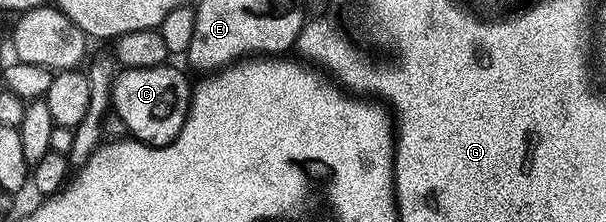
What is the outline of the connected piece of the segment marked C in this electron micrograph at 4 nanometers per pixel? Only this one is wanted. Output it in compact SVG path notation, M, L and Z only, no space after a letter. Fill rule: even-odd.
M170 63L150 67L123 68L114 78L114 85L110 88L110 104L113 116L122 120L122 125L127 129L133 140L141 141L143 145L157 147L170 145L180 135L190 110L192 96L192 81L189 81L178 69L173 69Z

